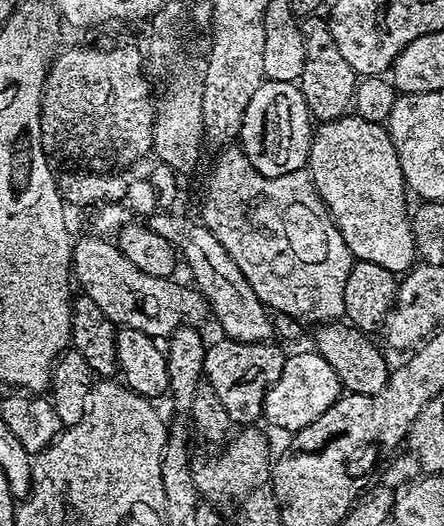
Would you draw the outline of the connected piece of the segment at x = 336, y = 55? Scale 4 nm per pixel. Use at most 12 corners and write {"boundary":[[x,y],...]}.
{"boundary":[[323,16],[303,18],[298,84],[320,123],[353,108],[357,73]]}

